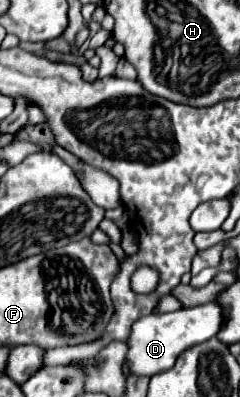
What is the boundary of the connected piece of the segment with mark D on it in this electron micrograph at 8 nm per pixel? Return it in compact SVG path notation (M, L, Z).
M217 302L183 308L183 310L169 312L169 314L149 314L149 316L139 318L133 324L131 334L127 338L129 350L127 350L125 362L131 370L131 374L143 374L143 376L151 378L151 376L159 374L161 370L169 370L183 350L213 338L221 328L221 320L223 320L223 316L221 316L221 308Z

